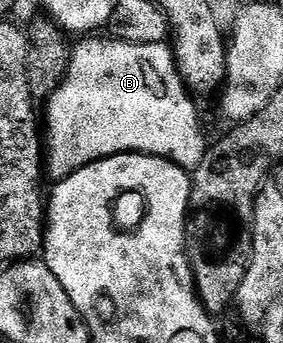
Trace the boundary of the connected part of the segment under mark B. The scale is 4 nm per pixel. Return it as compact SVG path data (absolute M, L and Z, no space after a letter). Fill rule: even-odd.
M84 37L71 53L70 69L64 83L48 96L48 131L46 127L46 167L52 170L53 180L67 179L80 167L111 155L156 155L195 172L204 159L206 142L200 128L200 115L191 103L190 92L176 66L173 48L167 42L154 45L134 45L121 39Z

